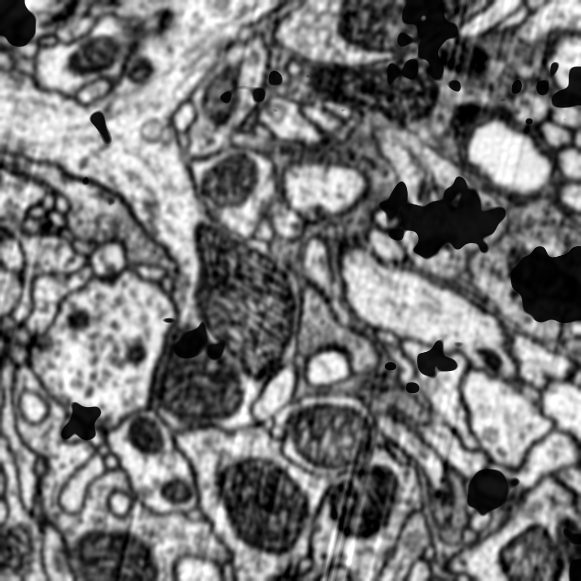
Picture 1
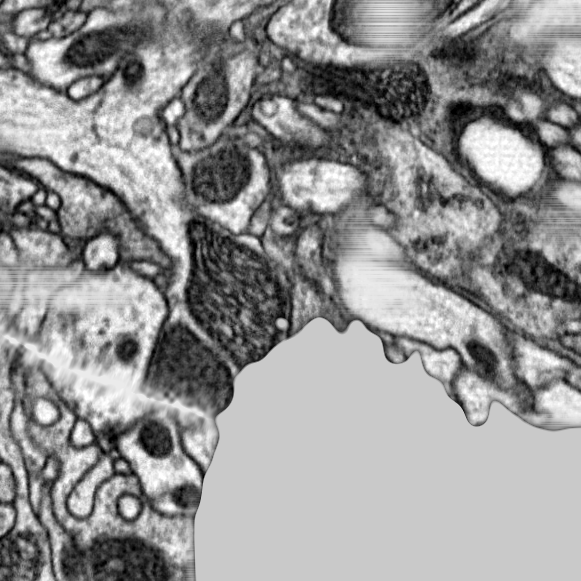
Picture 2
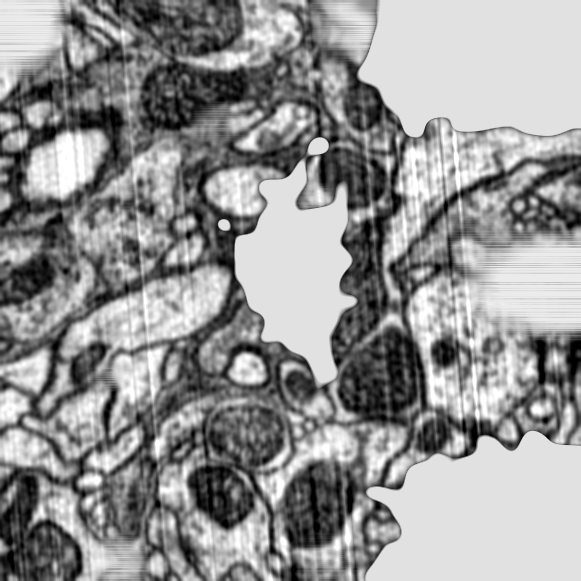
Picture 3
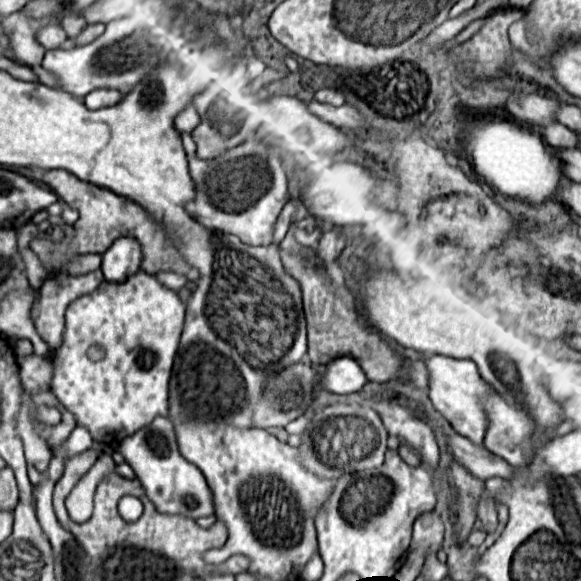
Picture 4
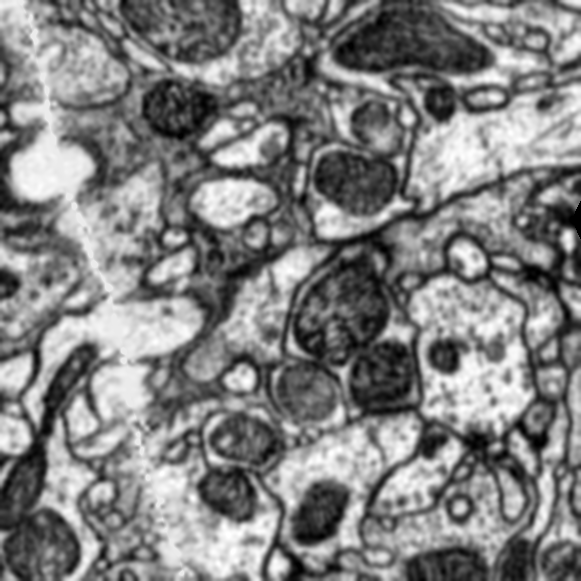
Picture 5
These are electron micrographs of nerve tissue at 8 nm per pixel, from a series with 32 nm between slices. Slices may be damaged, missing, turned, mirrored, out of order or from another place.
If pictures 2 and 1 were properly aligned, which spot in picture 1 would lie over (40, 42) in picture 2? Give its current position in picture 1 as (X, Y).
(49, 46)

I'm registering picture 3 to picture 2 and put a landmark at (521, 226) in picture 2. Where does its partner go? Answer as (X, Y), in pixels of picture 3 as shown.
(50, 230)

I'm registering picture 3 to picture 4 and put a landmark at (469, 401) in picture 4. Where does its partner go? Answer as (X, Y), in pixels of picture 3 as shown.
(120, 394)

